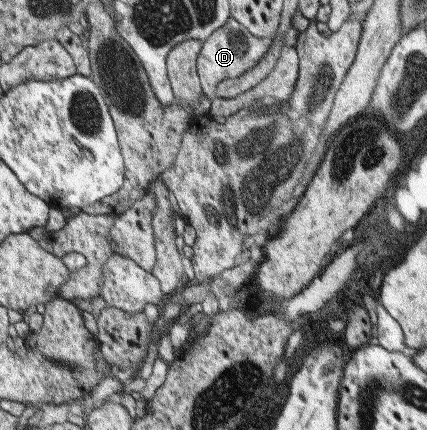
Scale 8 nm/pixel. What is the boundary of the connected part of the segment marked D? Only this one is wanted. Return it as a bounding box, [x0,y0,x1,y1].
[195,18,272,101]

